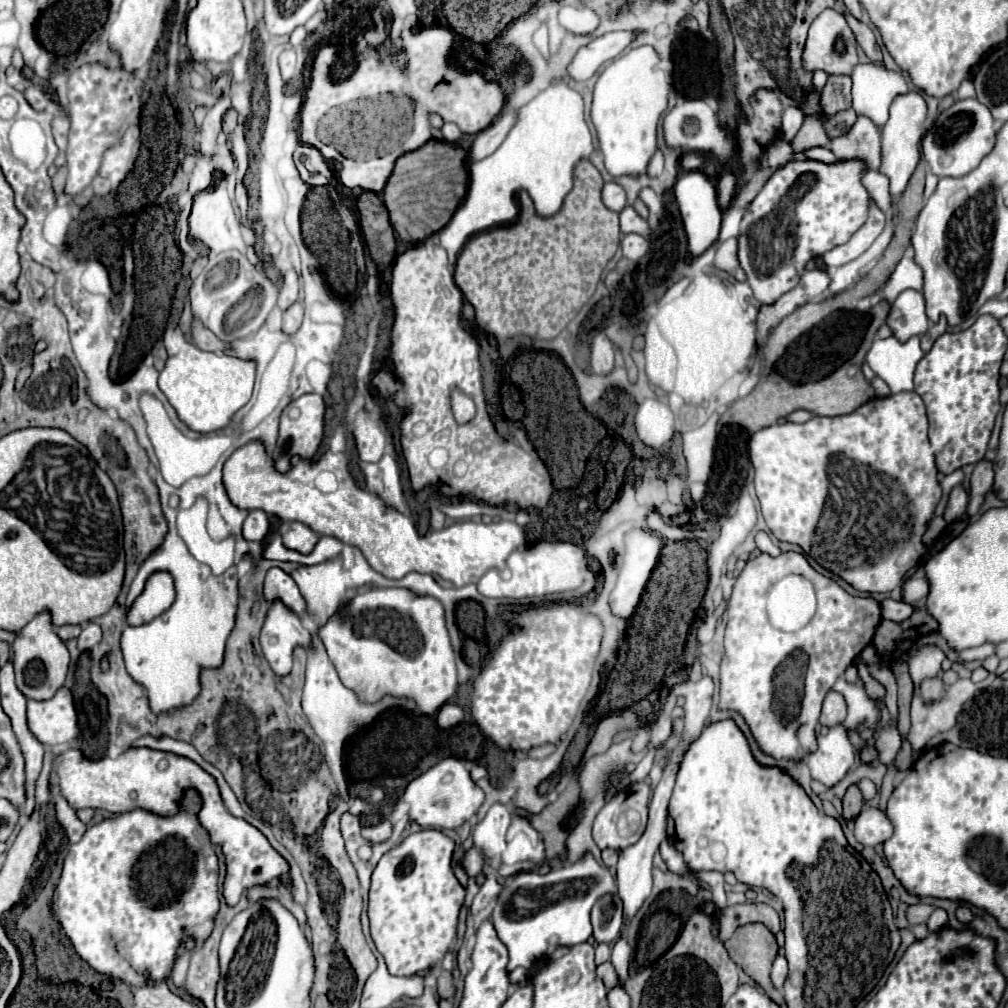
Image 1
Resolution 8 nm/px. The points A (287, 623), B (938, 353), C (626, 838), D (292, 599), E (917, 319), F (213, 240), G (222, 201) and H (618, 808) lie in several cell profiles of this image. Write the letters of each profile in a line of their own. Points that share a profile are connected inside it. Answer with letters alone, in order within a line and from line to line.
A
B
C H
D
E
F G

